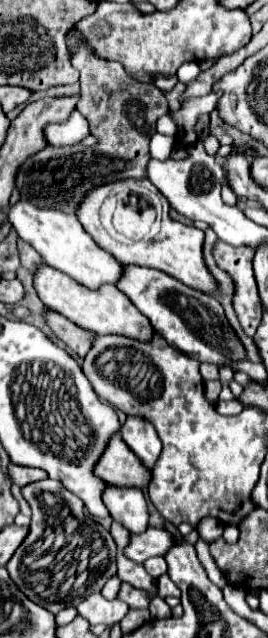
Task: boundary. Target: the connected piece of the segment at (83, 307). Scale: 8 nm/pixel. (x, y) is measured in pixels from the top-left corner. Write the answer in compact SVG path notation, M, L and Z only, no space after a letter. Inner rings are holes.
M39 264L35 270L33 286L35 286L41 302L47 308L53 308L55 312L71 318L81 328L91 330L99 336L121 334L121 336L129 336L135 340L151 340L151 336L153 336L151 322L137 308L133 308L133 304L127 300L127 296L121 290L117 290L117 286L113 286L113 284L105 284L103 288L89 290L87 286L81 286L79 282L71 280L67 274L59 272L47 264Z

